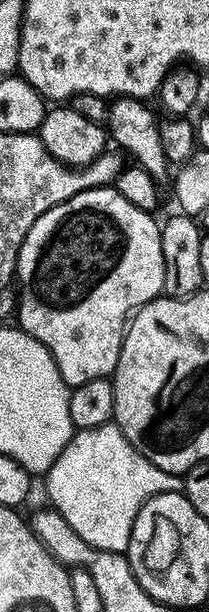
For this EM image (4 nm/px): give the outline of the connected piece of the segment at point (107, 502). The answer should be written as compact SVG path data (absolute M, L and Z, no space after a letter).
M114 423L73 432L62 455L58 455L56 462L48 468L46 480L48 480L48 497L52 500L49 501L51 508L59 511L62 519L66 519L66 523L70 523L74 531L78 531L78 535L87 545L115 553L124 553L127 550L134 519L151 497L159 493L184 491L183 476L154 467L154 463L143 457Z

